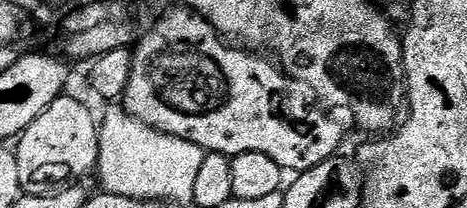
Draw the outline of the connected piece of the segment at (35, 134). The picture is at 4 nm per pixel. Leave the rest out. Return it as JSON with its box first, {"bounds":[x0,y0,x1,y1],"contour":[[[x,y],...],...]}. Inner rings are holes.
{"bounds":[16,96,98,188],"contour":[[[63,96],[48,104],[16,142],[23,188],[46,188],[49,182],[74,184],[85,174],[93,175],[98,165],[98,127],[96,114],[94,118],[93,112],[78,98]]]}

